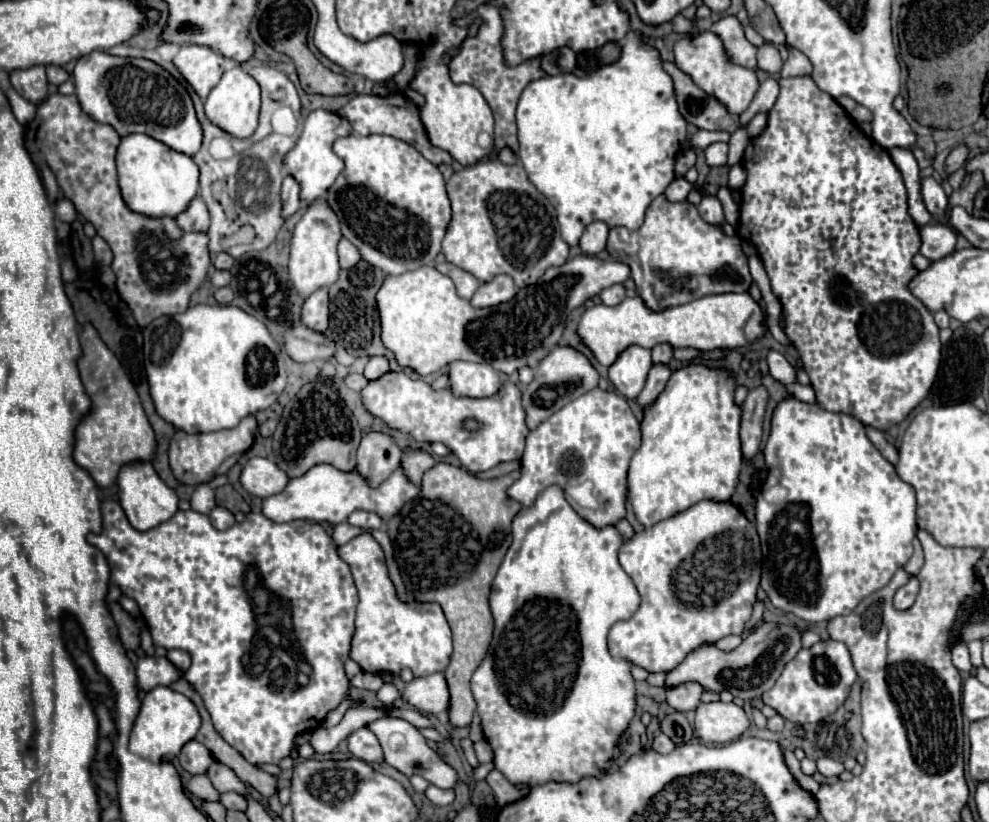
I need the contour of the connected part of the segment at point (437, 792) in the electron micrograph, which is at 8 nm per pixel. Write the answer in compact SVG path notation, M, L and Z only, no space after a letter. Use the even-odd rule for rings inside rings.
M429 785L428 790L426 790L426 798L436 806L448 806L454 800L454 792L444 792L444 790L436 788L436 786Z

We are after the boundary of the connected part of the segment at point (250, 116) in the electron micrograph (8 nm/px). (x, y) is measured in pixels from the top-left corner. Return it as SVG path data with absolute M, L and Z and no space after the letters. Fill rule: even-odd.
M234 66L224 72L220 82L212 88L204 102L204 110L208 120L220 130L228 132L234 138L250 138L258 126L258 110L260 110L260 86L258 82L246 74L240 66Z

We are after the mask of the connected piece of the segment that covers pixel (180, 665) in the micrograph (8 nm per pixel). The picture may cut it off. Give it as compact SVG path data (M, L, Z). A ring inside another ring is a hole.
M170 650L168 652L168 660L182 672L186 672L186 668L190 668L190 654L182 652L182 650Z

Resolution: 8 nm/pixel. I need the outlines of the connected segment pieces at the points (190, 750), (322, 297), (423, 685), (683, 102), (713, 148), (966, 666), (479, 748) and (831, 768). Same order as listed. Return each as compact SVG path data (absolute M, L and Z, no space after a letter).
M198 740L186 742L184 748L180 750L178 760L180 760L180 766L190 774L206 774L206 768L214 762L214 758L210 756L210 750Z
M318 288L318 292L312 292L304 302L302 322L316 332L326 332L328 316L328 288Z
M442 672L426 678L414 678L410 684L404 684L398 674L384 674L382 678L392 680L402 692L402 698L406 698L408 704L420 712L440 714L450 710L450 690Z
M662 62L662 68L674 80L674 96L688 124L700 130L710 130L710 132L726 130L730 134L740 126L740 120L736 114L730 114L722 104L718 104L712 96L700 90L690 80L690 76L686 76L676 68L674 62Z
M714 142L714 144L706 146L704 156L706 156L706 164L710 168L724 166L726 164L726 158L728 158L728 144L726 142Z
M958 644L958 646L954 646L954 650L952 650L952 662L954 662L954 666L956 666L958 670L966 670L966 672L972 670L970 654L968 654L966 644Z
M486 740L474 742L474 752L476 752L480 764L488 764L488 762L492 762L492 748L490 748L490 744L488 744Z
M820 758L820 760L816 760L816 764L818 764L818 772L820 772L822 776L826 776L826 778L838 776L838 774L844 770L844 766L842 766L840 762L832 760L832 758Z

